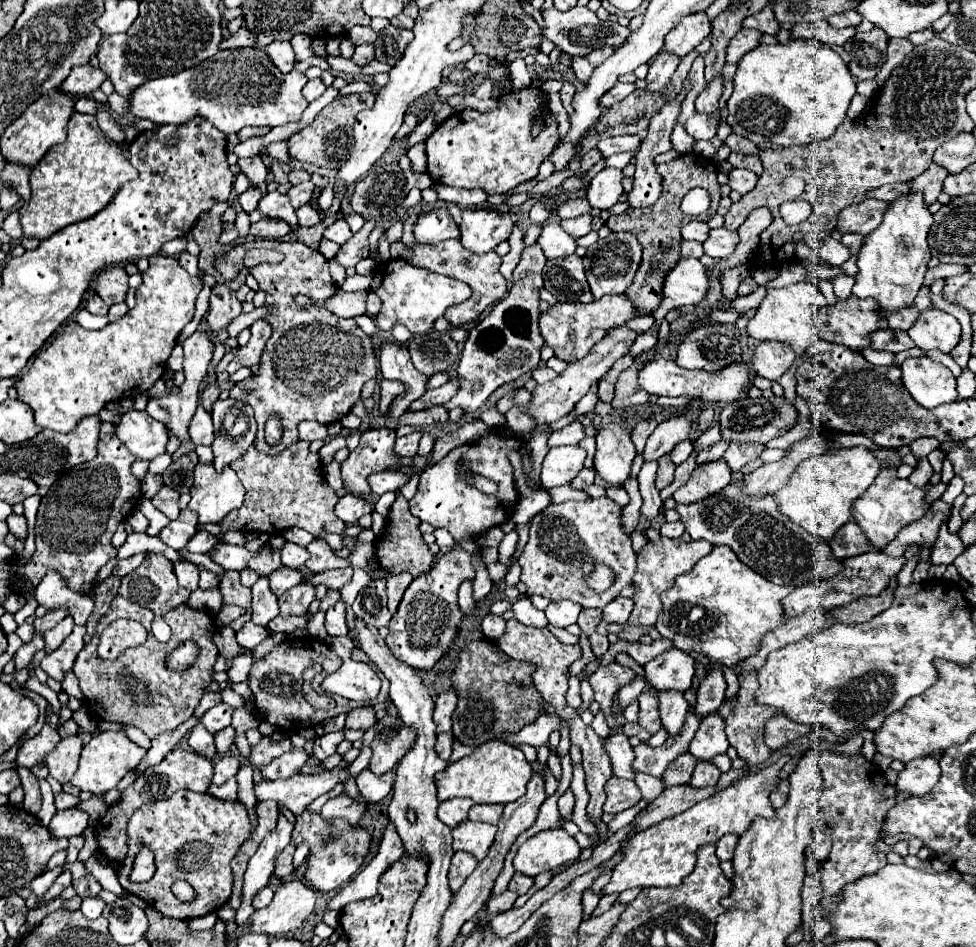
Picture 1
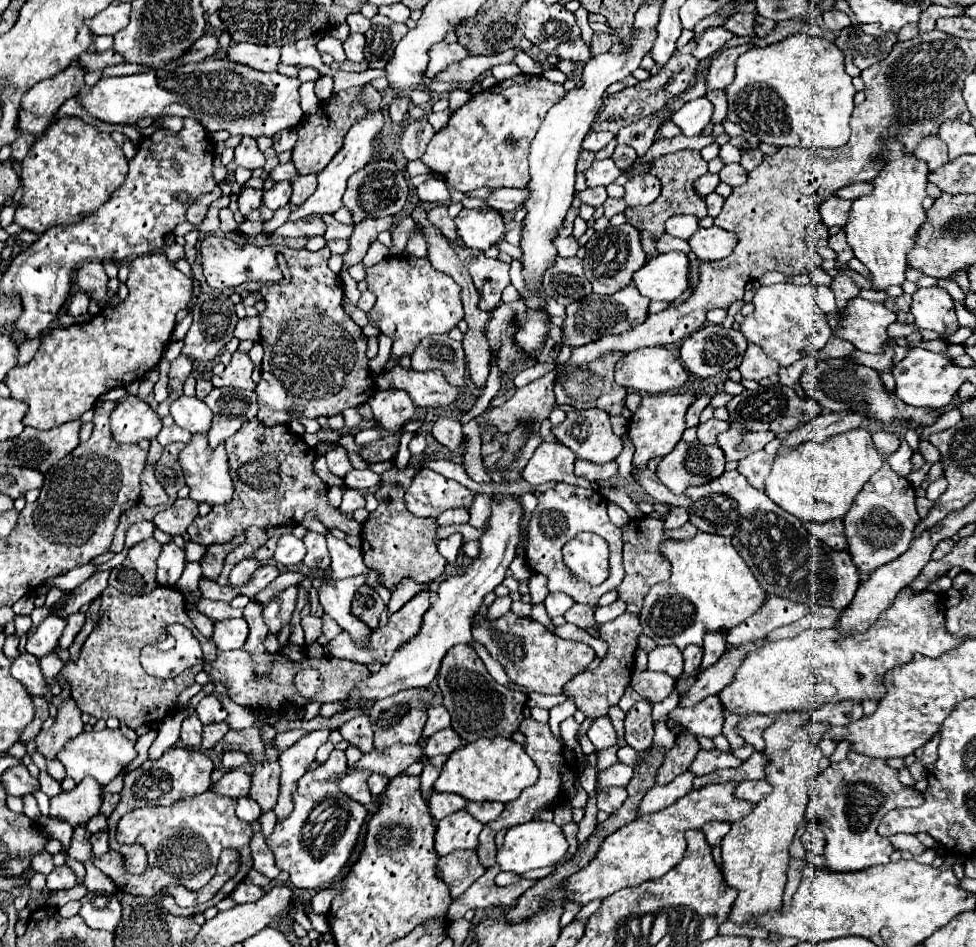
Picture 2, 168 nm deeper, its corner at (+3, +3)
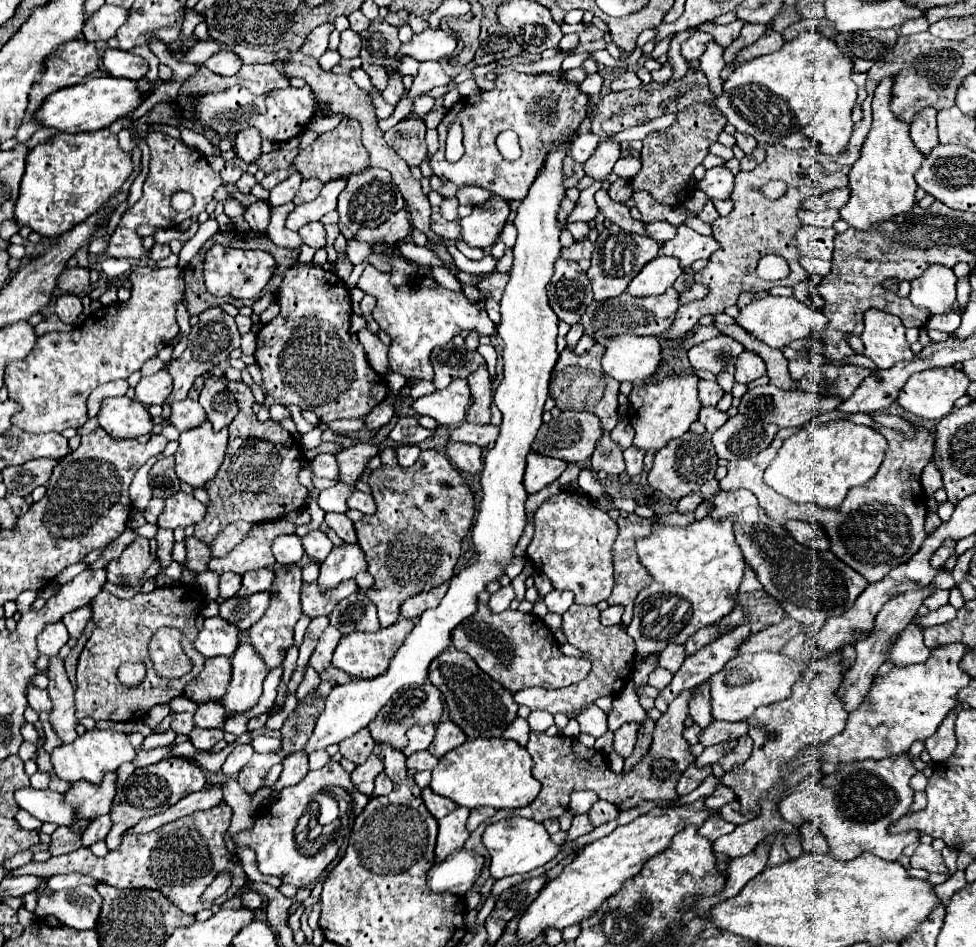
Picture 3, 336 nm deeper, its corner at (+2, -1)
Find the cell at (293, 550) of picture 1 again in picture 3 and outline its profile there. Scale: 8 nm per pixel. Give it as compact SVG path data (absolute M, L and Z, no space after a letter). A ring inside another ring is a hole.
M288 534L288 536L278 536L272 542L272 554L276 556L278 564L288 566L288 564L296 564L302 560L304 548L296 534Z

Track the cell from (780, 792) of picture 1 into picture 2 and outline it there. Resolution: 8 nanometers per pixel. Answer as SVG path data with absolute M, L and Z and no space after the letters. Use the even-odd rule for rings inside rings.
M743 780L737 788L735 788L735 796L749 800L749 802L761 802L765 796L769 796L773 792L773 786L767 780Z

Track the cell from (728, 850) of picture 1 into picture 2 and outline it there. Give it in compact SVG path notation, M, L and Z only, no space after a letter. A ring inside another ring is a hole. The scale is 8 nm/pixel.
M713 822L713 824L705 824L703 834L705 834L709 846L715 848L715 846L721 844L721 840L725 838L725 834L727 834L729 830L731 830L731 824L727 824L727 822Z

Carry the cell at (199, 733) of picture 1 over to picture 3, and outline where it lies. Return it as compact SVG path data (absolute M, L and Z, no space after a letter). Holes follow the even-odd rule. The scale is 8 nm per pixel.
M182 712L182 714L172 716L172 730L176 734L190 734L190 728L194 728L192 712Z

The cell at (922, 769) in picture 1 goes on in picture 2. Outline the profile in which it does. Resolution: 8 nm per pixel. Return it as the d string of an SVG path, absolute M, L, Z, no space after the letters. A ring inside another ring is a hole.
M939 734L933 736L933 740L929 740L929 744L921 746L921 748L915 752L917 760L919 760L923 766L929 766L931 762L937 760L937 744L939 744Z

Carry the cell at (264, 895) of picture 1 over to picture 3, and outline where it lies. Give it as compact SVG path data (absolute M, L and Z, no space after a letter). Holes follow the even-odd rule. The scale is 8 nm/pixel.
M242 892L240 898L242 898L244 908L250 908L250 910L260 908L260 904L262 904L262 896L258 892Z

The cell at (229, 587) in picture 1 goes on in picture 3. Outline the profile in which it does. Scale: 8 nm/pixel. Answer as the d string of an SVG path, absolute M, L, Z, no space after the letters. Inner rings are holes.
M186 538L186 560L188 568L194 572L204 572L208 570L208 560L210 560L210 548L208 544L196 540L196 538Z

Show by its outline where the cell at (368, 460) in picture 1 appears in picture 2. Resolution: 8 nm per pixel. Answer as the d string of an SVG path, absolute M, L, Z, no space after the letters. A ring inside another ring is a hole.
M337 446L335 450L327 452L325 458L327 458L329 470L331 470L335 476L345 478L345 476L353 470L353 464L351 464L351 460L349 460L349 456L347 456L347 450L345 450L343 446Z

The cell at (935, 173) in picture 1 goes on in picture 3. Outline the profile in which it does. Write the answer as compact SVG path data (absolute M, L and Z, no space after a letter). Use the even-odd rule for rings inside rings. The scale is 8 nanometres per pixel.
M926 106L916 112L914 122L910 126L910 136L920 148L924 156L930 154L930 150L938 144L938 134L936 134L936 110L932 106Z

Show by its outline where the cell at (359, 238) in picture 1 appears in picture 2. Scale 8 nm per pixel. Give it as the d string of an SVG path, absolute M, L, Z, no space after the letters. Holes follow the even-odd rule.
M367 218L361 220L359 224L355 224L355 230L349 238L349 248L343 254L343 268L345 272L349 272L349 268L353 264L359 264L369 248L369 244L373 240L377 240L377 234L381 230L389 230L393 226L393 218Z

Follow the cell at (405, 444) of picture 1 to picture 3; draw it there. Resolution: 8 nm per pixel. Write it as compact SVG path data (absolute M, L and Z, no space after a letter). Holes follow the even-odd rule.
M354 444L350 448L344 448L336 454L336 460L338 460L338 482L344 482L344 484L354 484L360 474L364 472L368 460L372 456L378 454L378 446L374 444Z

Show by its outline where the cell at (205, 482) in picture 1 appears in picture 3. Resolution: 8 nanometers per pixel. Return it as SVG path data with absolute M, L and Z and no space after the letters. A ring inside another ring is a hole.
M208 420L192 430L182 432L178 438L178 450L174 454L178 478L190 486L202 488L216 476L226 452L226 442L228 428L214 432Z

